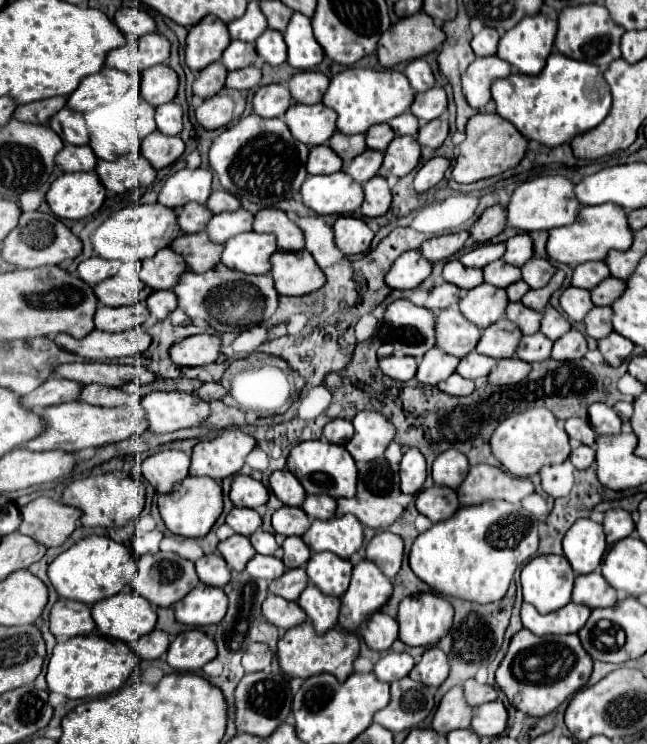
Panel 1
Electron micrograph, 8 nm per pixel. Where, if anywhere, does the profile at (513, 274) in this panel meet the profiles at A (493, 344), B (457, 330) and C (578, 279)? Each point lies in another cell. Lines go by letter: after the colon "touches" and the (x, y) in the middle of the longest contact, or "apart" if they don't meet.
A: apart
B: apart
C: apart

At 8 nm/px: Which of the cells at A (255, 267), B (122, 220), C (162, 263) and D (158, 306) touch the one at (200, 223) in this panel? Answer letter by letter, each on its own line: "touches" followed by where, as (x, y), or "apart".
A: apart
B: touches (178, 225)
C: apart
D: apart

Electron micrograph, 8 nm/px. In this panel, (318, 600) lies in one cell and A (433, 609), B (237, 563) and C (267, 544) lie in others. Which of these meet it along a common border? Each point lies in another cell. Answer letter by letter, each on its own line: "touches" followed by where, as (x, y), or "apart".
A: apart
B: apart
C: apart

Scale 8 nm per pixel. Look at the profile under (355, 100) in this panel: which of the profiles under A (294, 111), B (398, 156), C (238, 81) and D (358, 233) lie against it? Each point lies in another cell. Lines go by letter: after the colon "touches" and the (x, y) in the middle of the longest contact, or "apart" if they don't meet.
A: touches (334, 112)
B: apart
C: apart
D: apart

